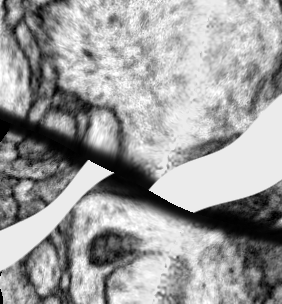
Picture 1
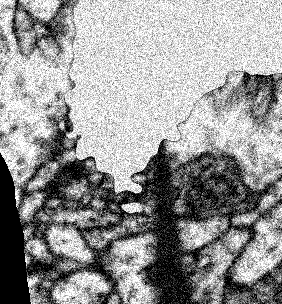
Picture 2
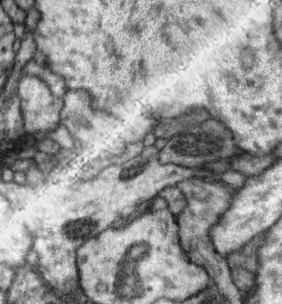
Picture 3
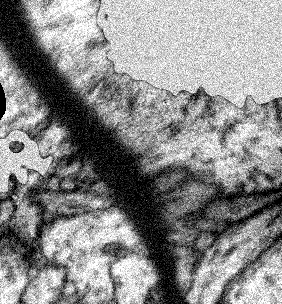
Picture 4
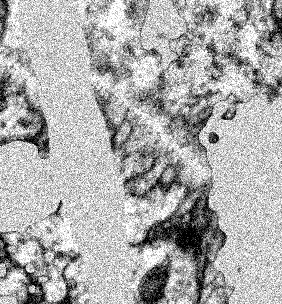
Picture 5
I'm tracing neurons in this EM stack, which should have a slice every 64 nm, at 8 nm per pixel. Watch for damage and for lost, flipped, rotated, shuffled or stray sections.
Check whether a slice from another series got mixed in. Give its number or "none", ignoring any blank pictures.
none

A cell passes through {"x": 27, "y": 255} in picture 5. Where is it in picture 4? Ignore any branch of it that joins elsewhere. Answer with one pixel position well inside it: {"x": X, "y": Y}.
{"x": 94, "y": 240}

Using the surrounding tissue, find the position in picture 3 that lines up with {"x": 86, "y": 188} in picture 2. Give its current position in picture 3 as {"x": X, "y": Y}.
{"x": 13, "y": 158}

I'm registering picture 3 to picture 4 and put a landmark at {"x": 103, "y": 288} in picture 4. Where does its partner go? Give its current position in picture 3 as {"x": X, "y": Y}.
{"x": 67, "y": 272}

